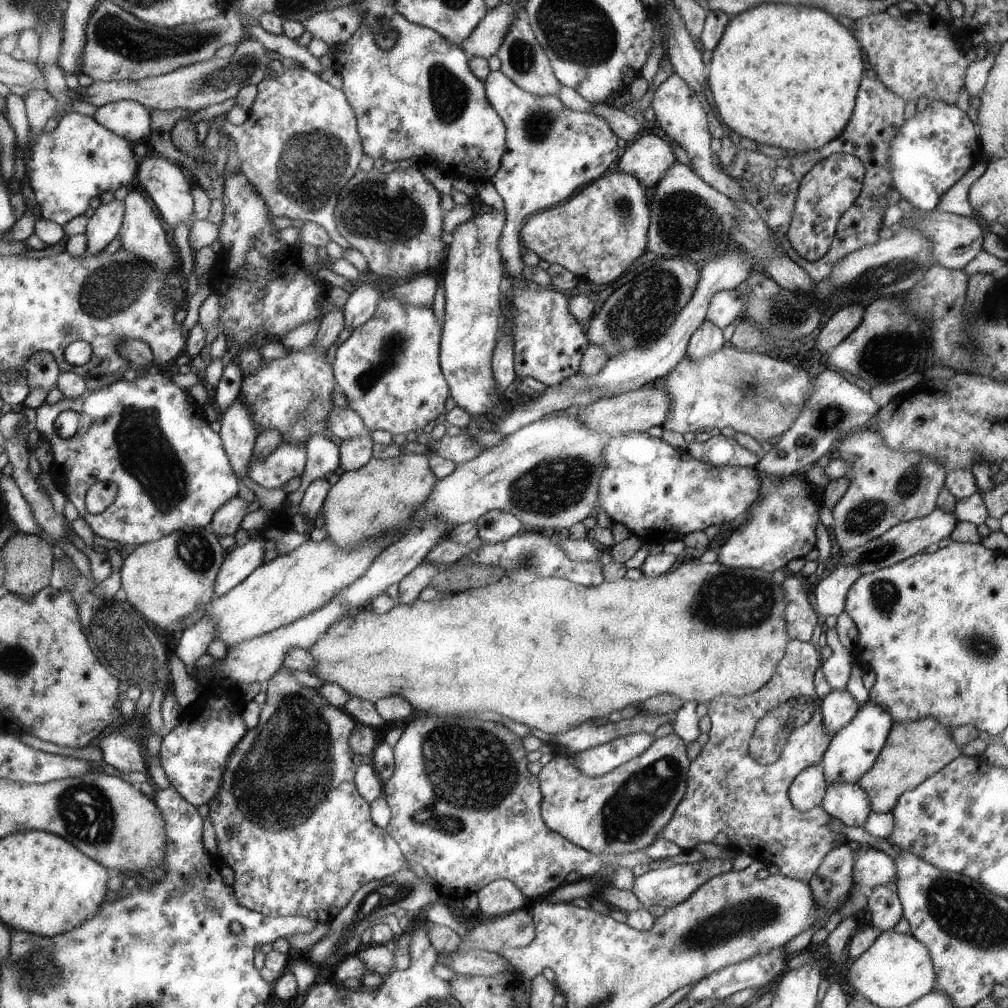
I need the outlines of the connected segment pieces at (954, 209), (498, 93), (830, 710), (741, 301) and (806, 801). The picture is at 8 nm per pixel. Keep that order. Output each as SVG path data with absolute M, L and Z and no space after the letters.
M984 160L971 166L954 186L940 195L940 200L934 210L941 213L954 213L955 215L968 215L976 218L976 213L972 213L973 208L969 201L969 190L974 181L980 178L986 169L987 162L984 162Z
M491 71L484 81L488 100L494 105L496 112L503 117L506 125L506 151L503 154L502 166L490 182L503 198L507 226L500 234L499 247L503 250L508 274L523 278L525 264L522 256L522 220L528 215L536 214L564 203L578 190L599 179L606 173L608 166L618 160L622 150L618 148L618 136L612 132L610 125L602 117L594 113L579 113L567 108L558 95L533 95L521 89L519 85L507 77L502 71Z
M831 689L822 700L824 726L833 738L839 730L852 720L859 709L858 702L846 689Z
M738 288L717 292L709 301L707 322L724 329L746 309L746 304L747 300Z
M821 765L808 767L790 786L791 803L802 812L809 811L821 804L827 787Z

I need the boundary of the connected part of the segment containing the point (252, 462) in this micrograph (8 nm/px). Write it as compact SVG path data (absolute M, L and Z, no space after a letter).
M284 441L268 456L259 456L255 452L248 461L247 476L264 488L282 488L288 480L302 476L306 468L305 442Z

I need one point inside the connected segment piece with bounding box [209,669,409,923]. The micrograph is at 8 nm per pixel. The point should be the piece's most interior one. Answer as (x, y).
(304, 841)

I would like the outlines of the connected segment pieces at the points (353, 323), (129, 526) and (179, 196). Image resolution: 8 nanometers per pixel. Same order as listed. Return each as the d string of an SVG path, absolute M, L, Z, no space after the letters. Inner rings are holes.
M376 284L362 286L358 290L350 289L346 304L343 306L344 324L346 327L358 328L372 318L382 291Z
M156 370L149 373L136 374L133 377L123 378L109 387L98 391L87 390L77 399L65 398L63 401L60 401L55 405L44 404L37 410L37 414L37 428L39 428L43 432L45 438L52 443L53 449L55 450L56 464L58 464L60 472L62 472L62 480L58 482L60 489L66 495L67 500L74 501L74 504L78 506L83 518L90 524L94 533L101 537L110 540L117 540L124 546L140 546L142 543L158 540L159 538L169 535L172 531L178 530L182 527L204 528L211 523L216 512L218 512L223 504L228 503L238 495L238 480L233 471L230 456L226 451L220 434L216 434L216 432L210 428L210 424L206 422L206 418L203 416L203 405L192 403L185 390L182 390L182 388L178 387L170 379L166 378L166 376L157 373ZM66 410L76 410L76 412L82 414L82 422L80 422L82 426L80 426L80 432L78 432L74 438L70 438L70 440L62 438L62 436L58 434L58 430L56 430L56 420L58 420L58 416L60 416L62 412L66 412ZM106 481L115 482L118 485L118 496L114 503L105 511L99 514L92 514L92 512L88 510L88 506L86 506L88 492L90 492L90 488L92 488L96 482Z
M151 151L140 164L137 182L138 186L144 188L148 196L152 197L156 208L159 208L160 216L163 216L173 229L180 224L190 227L195 212L195 199L191 193L191 178L181 166Z

